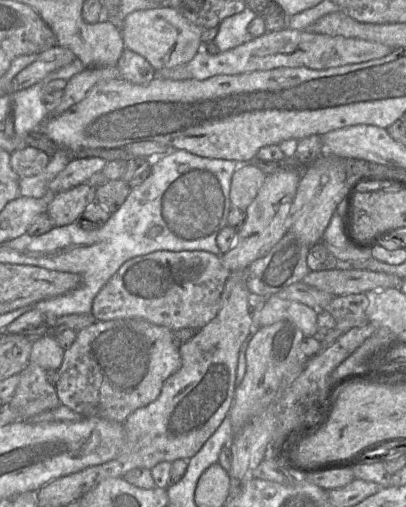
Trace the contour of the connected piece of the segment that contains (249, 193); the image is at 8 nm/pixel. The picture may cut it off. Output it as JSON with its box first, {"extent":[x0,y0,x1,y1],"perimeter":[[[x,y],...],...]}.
{"extent":[230,165,267,211],"perimeter":[[[255,165],[237,169],[232,175],[230,200],[232,206],[246,211],[256,197],[267,175]]]}

